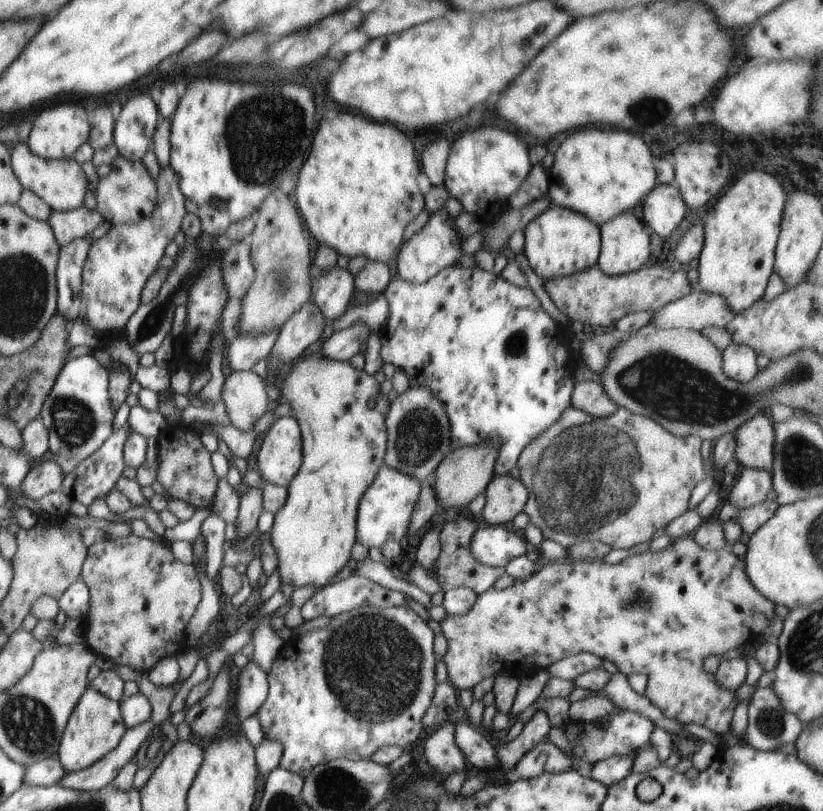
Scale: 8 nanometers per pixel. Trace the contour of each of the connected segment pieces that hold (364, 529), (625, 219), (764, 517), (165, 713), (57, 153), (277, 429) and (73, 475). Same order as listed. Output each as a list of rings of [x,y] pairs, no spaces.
[[[383,464],[376,474],[374,482],[368,486],[368,490],[364,492],[364,496],[358,502],[358,512],[356,512],[357,542],[367,549],[381,548],[390,539],[399,543],[408,533],[410,516],[418,503],[421,486],[422,484],[416,478],[402,474],[402,472]]]
[[[626,211],[599,226],[600,270],[607,275],[622,275],[648,264],[650,237],[644,232],[643,223]]]
[[[772,496],[756,506],[746,508],[738,508],[730,502],[724,504],[719,513],[719,518],[724,522],[734,520],[740,524],[746,534],[751,535],[755,530],[760,528],[762,523],[765,523],[779,507],[777,500]]]
[[[148,672],[143,673],[139,684],[139,693],[146,696],[150,702],[152,708],[150,719],[154,721],[154,726],[160,726],[170,717],[170,704],[182,684],[183,682],[176,682],[172,687],[156,687],[154,683],[150,682]]]
[[[58,104],[46,108],[36,116],[34,125],[31,126],[27,140],[29,149],[40,158],[70,158],[88,140],[91,129],[89,120],[90,114],[86,112],[84,106],[78,104]]]
[[[294,416],[279,418],[268,430],[258,450],[257,472],[262,481],[288,487],[303,462],[300,424]]]
[[[127,423],[116,430],[109,438],[98,448],[94,454],[88,456],[86,460],[80,462],[72,472],[65,476],[62,487],[59,492],[67,495],[72,501],[77,501],[89,508],[90,505],[99,498],[106,498],[110,490],[114,490],[118,479],[122,476],[125,468],[123,458],[123,449],[128,436],[130,436],[131,428]]]

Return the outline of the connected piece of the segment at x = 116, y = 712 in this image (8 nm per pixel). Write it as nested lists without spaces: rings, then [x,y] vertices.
[[[88,686],[84,690],[84,696],[80,698],[70,720],[68,720],[66,730],[62,736],[57,757],[65,773],[72,773],[87,769],[100,758],[108,756],[112,750],[116,750],[127,733],[128,728],[125,726],[121,714],[120,702],[114,702]]]

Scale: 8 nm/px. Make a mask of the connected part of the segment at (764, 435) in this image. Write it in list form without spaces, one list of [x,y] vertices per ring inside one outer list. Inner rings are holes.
[[[767,413],[758,414],[735,431],[735,459],[751,469],[772,468],[775,436],[773,422]]]

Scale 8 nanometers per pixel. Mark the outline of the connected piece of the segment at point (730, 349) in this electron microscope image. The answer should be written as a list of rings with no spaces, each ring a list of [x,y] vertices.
[[[730,343],[723,351],[723,371],[731,379],[741,383],[750,382],[759,371],[757,354],[746,344]]]

